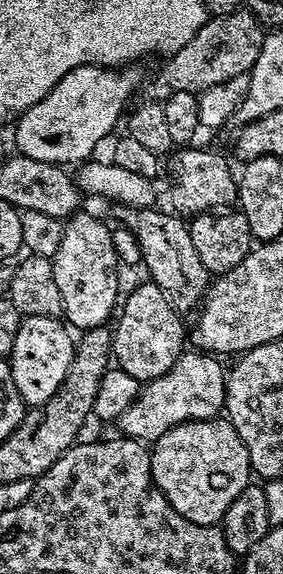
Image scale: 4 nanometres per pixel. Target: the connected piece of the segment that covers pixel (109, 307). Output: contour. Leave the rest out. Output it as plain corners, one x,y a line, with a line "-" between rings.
76,213
66,220
61,247
57,249
51,264
53,277
57,281
57,290
61,292
62,318
72,328
80,327
79,331
84,333
93,330
94,327
104,326
108,322
106,319
110,320
116,314
117,304
121,299
121,264
113,249
112,228
106,227
95,215
83,214

